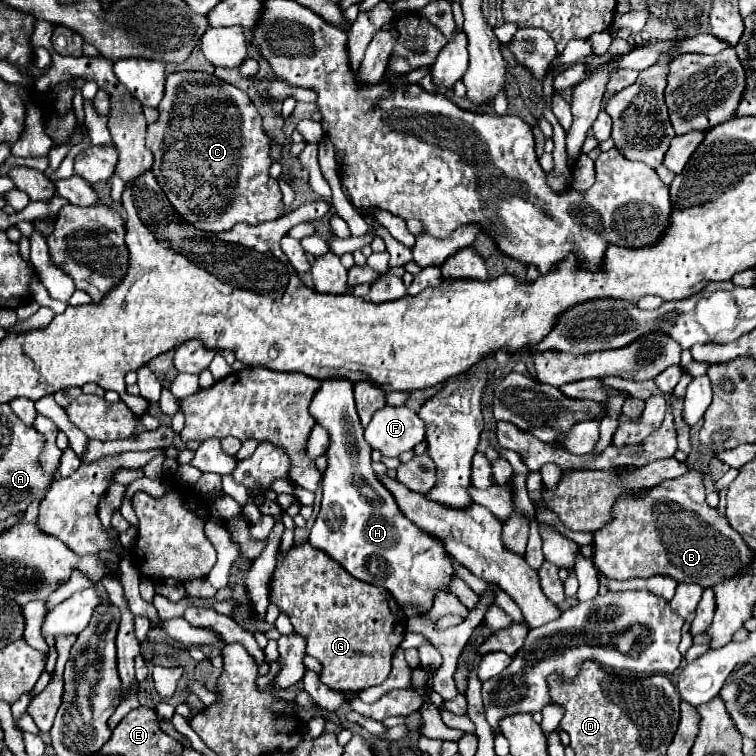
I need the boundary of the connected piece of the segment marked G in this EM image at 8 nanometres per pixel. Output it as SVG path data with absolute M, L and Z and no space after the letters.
M302 544L278 562L270 582L270 600L290 616L294 630L306 636L306 652L322 664L320 680L332 690L360 692L388 678L392 654L404 636L406 616L382 586L354 580L328 554Z

